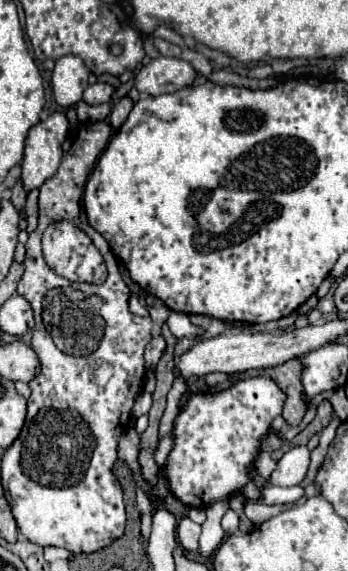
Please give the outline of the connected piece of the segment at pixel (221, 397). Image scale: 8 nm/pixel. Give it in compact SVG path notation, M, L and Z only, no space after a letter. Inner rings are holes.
M268 377L244 379L218 393L192 395L174 421L174 449L170 453L168 465L164 467L172 495L188 507L208 507L208 503L226 499L228 495L242 489L248 481L248 471L256 461L258 443L264 435L268 435L270 421L282 413L284 399L284 391Z

